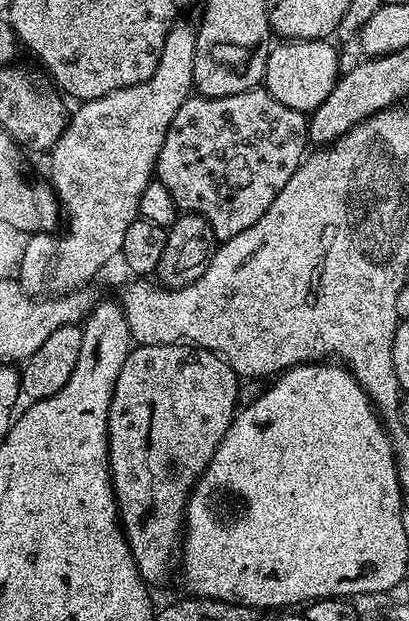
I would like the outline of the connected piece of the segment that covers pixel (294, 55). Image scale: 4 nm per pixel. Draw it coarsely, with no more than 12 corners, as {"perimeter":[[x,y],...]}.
{"perimeter":[[328,39],[268,50],[263,88],[311,114],[342,73]]}

